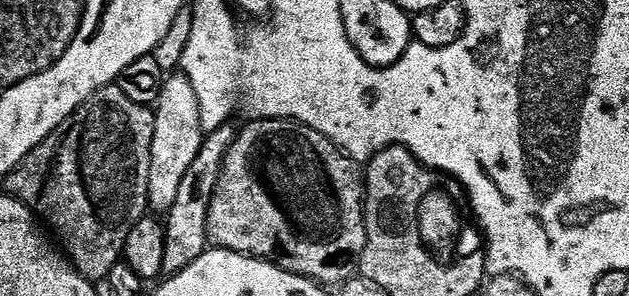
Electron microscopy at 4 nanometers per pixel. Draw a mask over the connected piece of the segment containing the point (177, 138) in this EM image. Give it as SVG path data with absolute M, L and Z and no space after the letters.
M174 73L167 78L153 113L154 136L148 177L149 210L169 213L172 205L176 205L180 181L184 181L184 173L188 173L188 165L192 165L192 161L196 159L196 153L202 148L204 138L204 124L198 98L194 86L185 75Z

